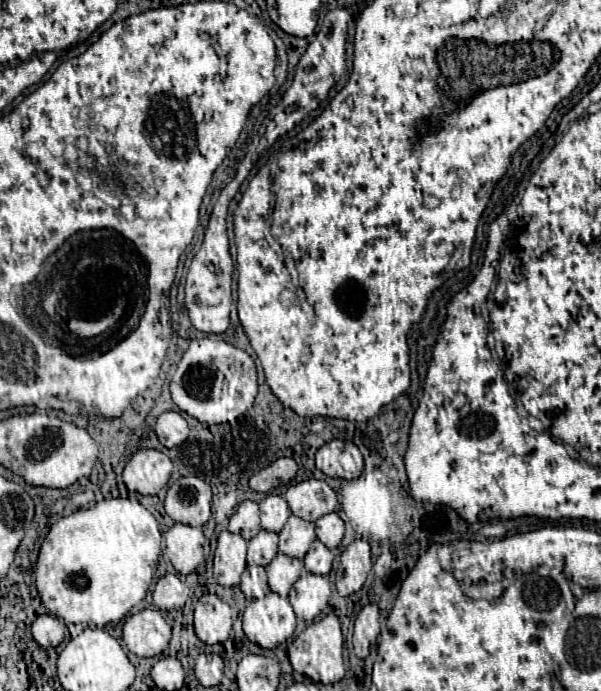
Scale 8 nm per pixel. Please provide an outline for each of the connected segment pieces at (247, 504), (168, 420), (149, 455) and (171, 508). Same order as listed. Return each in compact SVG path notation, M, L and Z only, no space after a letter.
M244 501L236 509L236 513L230 517L228 531L242 535L244 539L252 539L260 531L260 519L258 519L258 505L254 501Z
M166 411L156 419L154 425L154 433L158 435L158 441L164 447L176 447L180 443L186 441L188 437L188 423L184 421L184 417L176 411Z
M140 449L124 465L124 483L128 491L140 495L158 493L172 473L172 461L158 449Z
M198 477L176 479L166 493L164 507L166 513L184 525L202 527L210 519L212 491L210 485Z

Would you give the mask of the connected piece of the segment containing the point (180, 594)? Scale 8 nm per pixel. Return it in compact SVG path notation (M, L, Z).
M168 573L158 579L158 583L152 591L152 597L154 597L154 605L162 611L182 609L188 599L188 587L176 575Z

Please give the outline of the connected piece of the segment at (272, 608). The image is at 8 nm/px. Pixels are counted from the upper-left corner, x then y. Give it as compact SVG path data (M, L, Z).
M268 593L262 599L254 599L244 609L244 633L246 637L266 649L274 649L292 637L296 627L296 615L288 599L278 593Z

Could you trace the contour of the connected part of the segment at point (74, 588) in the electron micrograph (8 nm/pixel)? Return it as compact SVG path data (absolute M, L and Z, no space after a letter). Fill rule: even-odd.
M104 499L104 501L98 501L96 505L92 505L92 507L88 507L88 509L80 509L80 511L76 511L76 513L68 515L68 517L58 519L58 521L50 527L46 539L42 541L42 547L40 547L40 553L38 553L38 563L36 563L36 589L38 589L38 595L40 595L42 603L44 603L58 619L61 619L63 622L66 621L64 624L67 626L71 637L78 636L89 627L88 625L104 627L106 623L116 623L116 621L120 621L122 617L126 617L128 611L144 599L144 595L146 595L146 591L148 591L148 587L150 587L150 583L152 583L152 577L154 577L154 573L156 573L156 565L158 565L158 559L160 559L160 549L162 549L162 535L160 535L158 521L154 519L154 515L152 515L144 505L140 505L136 499Z

